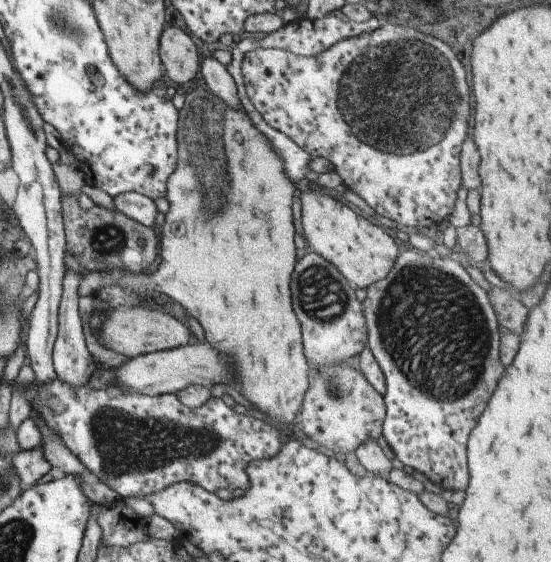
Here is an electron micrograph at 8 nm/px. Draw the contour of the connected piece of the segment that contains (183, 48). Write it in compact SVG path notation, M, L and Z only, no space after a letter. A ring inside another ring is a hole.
M170 26L163 29L159 54L164 73L175 85L188 83L196 77L200 68L198 45L180 27Z

